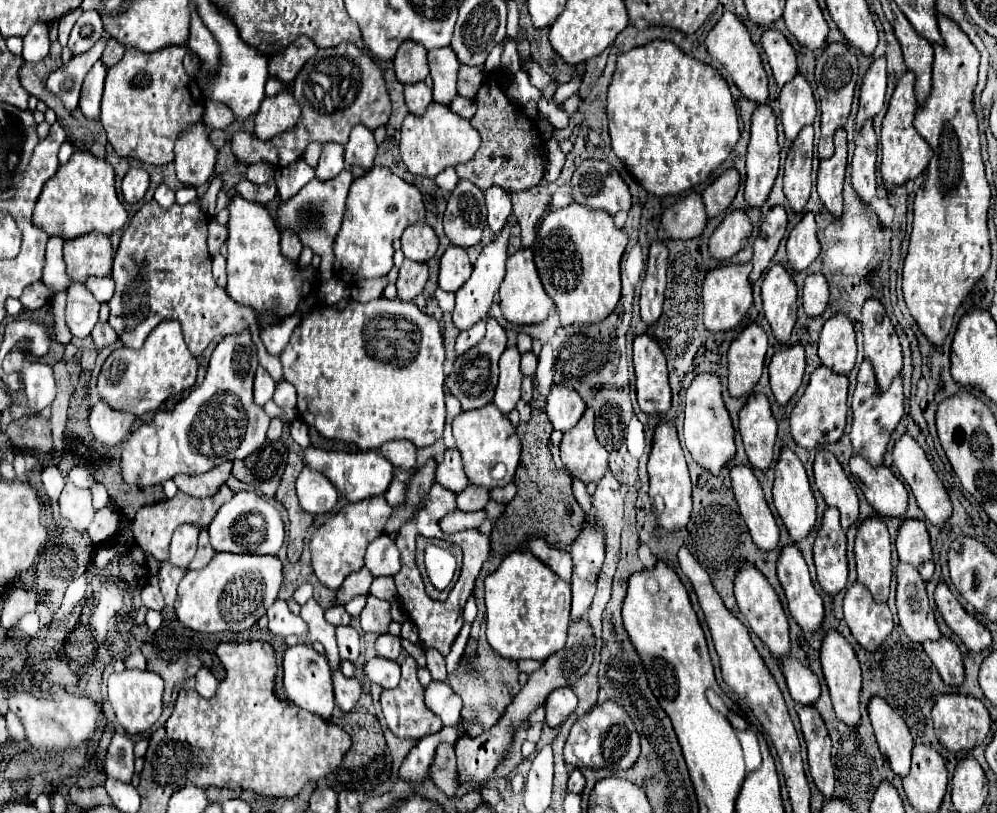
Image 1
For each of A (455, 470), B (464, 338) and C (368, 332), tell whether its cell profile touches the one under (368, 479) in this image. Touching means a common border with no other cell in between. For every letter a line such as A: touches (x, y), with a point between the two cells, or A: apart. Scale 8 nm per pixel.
A: apart
B: apart
C: touches (370, 450)

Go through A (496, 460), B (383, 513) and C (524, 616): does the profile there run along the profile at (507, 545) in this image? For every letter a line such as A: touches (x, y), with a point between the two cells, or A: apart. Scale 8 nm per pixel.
A: touches (519, 452)
B: apart
C: touches (490, 574)

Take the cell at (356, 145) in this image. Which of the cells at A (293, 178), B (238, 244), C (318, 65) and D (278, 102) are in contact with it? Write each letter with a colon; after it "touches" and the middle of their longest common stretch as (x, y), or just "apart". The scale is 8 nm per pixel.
A: apart
B: apart
C: touches (354, 126)
D: apart

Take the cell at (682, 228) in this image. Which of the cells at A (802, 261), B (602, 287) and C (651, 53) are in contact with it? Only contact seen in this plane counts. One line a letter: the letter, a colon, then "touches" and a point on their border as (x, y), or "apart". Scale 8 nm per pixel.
A: apart
B: apart
C: touches (684, 194)

